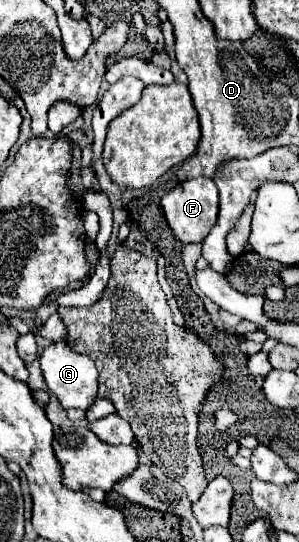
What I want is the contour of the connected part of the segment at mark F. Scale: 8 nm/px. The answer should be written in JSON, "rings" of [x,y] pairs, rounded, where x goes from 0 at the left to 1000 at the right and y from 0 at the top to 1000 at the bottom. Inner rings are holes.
{"rings":[[[645,328],[625,336],[592,339],[572,354],[559,354],[538,369],[552,402],[585,432],[585,439],[612,450],[625,446],[679,446],[699,432],[699,424],[712,421],[719,406],[726,406],[726,391],[732,391],[732,354],[726,343],[706,328]]]}

